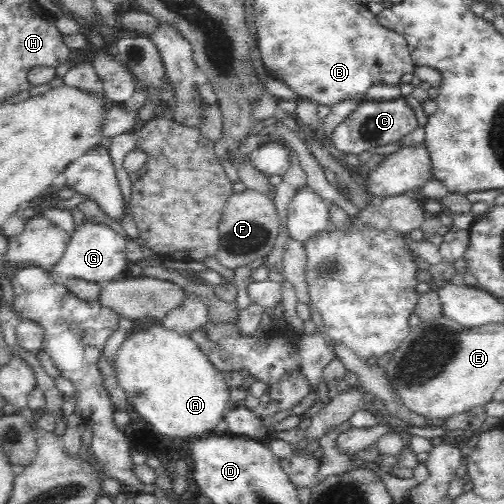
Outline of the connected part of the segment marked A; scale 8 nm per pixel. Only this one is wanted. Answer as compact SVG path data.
M162 324L150 325L142 332L128 335L115 362L117 382L123 388L131 409L150 423L156 435L182 440L207 437L214 433L214 428L230 409L230 387L226 385L222 371L212 365L192 338L167 330Z

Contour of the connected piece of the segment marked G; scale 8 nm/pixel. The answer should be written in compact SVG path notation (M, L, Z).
M86 219L71 234L71 241L64 251L64 256L55 266L55 275L62 281L80 279L98 284L116 280L129 266L125 242L125 237L112 230L109 225L96 224Z

